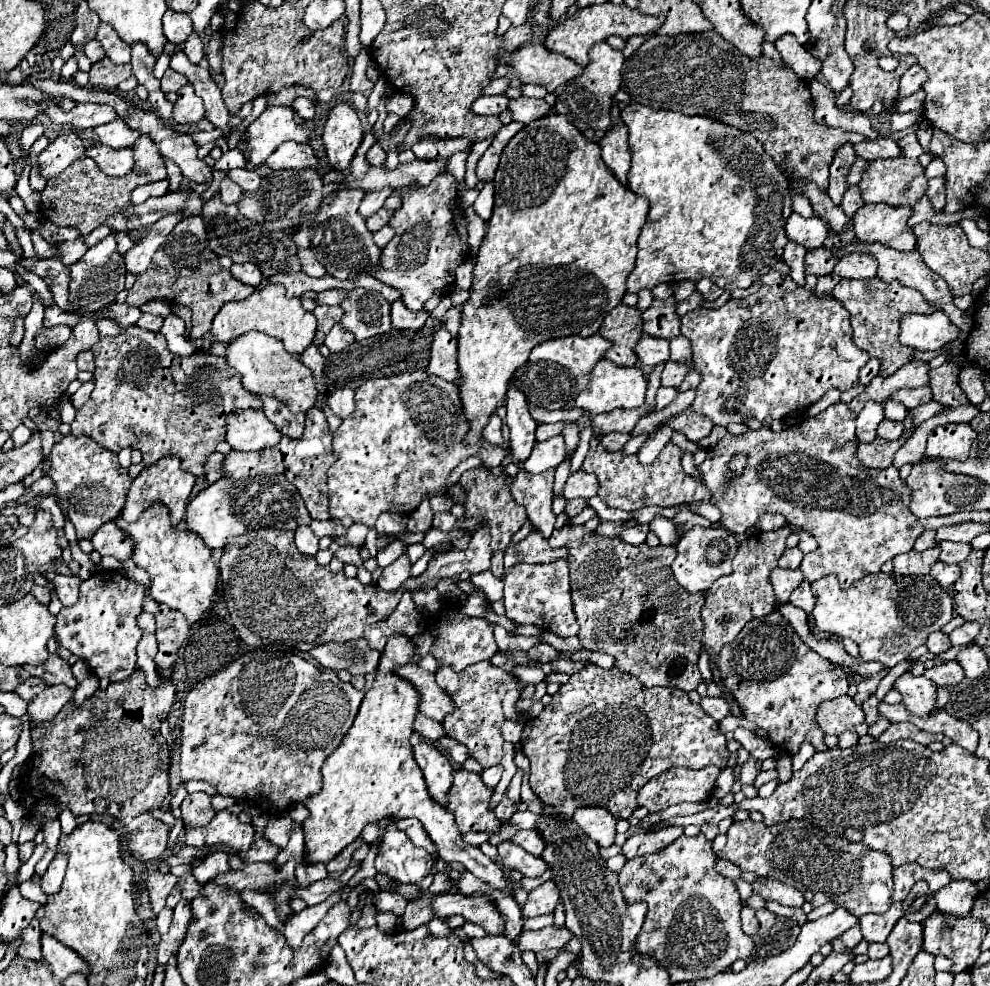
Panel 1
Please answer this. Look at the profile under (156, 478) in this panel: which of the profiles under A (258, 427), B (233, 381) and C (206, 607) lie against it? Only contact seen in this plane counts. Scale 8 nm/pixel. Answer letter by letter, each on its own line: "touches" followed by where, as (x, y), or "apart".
A: apart
B: touches (179, 462)
C: touches (148, 508)

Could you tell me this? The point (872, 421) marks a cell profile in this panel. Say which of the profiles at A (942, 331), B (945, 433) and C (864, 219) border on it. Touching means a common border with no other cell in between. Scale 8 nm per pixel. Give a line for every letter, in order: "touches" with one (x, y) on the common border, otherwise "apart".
A: apart
B: apart
C: apart

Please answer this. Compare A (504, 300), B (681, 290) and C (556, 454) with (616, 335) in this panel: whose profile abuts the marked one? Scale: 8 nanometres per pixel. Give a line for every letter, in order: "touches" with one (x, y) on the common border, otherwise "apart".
A: touches (606, 316)
B: apart
C: apart

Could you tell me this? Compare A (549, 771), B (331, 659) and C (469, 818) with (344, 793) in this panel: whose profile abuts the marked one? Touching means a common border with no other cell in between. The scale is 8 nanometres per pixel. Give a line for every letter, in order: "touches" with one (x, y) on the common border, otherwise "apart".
A: apart
B: touches (379, 661)
C: touches (454, 820)

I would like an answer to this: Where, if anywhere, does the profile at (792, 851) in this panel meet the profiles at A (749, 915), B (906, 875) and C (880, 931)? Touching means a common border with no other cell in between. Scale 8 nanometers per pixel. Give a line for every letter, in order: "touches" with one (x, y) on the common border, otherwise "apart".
A: apart
B: touches (892, 885)
C: touches (877, 913)

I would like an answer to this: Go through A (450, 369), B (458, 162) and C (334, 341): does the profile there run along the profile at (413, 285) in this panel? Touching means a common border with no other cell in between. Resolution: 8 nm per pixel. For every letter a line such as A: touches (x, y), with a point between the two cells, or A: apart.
A: apart
B: touches (454, 180)
C: apart

